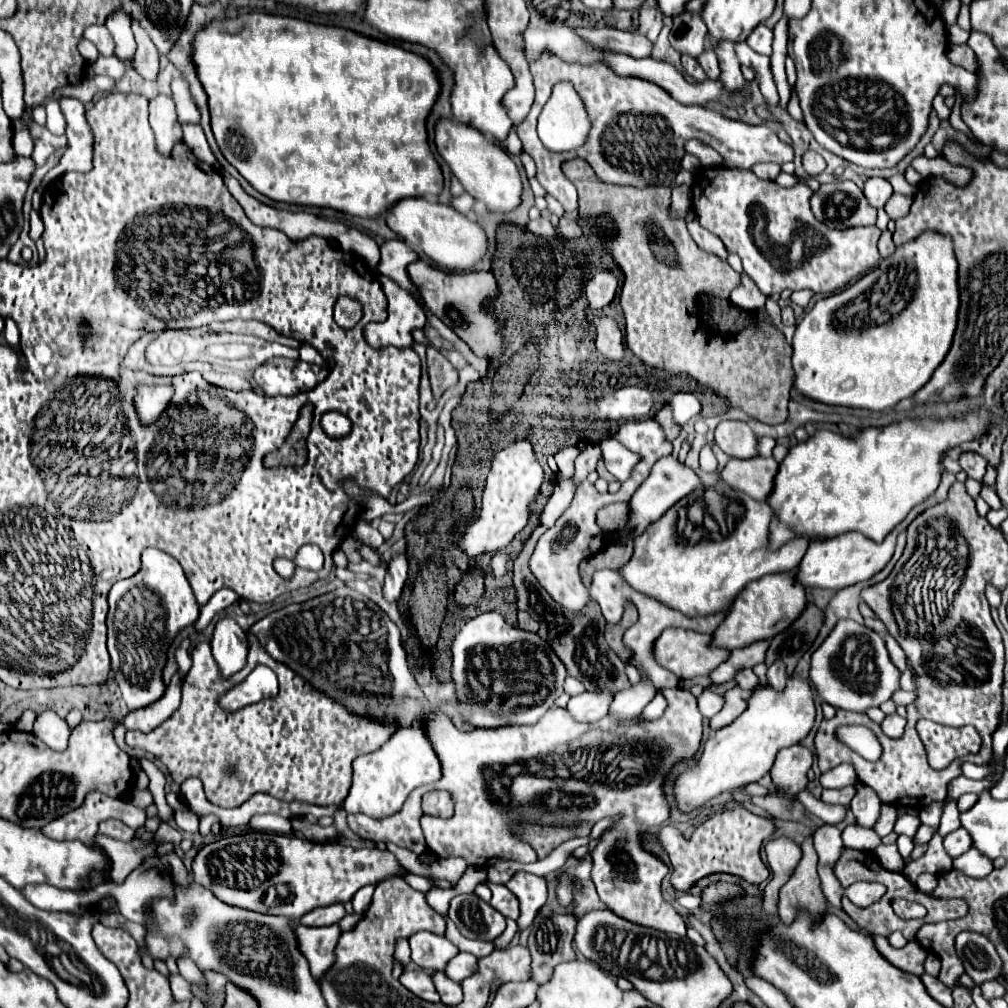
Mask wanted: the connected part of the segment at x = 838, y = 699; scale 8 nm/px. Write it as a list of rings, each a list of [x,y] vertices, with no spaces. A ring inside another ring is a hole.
[[[839,619],[829,637],[811,655],[809,679],[817,695],[837,709],[865,713],[871,707],[879,707],[899,689],[899,675],[899,669],[887,657],[881,635],[853,619]]]

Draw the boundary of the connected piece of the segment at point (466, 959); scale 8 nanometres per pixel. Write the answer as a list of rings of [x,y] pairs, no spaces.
[[[459,953],[457,957],[453,957],[445,969],[447,977],[451,977],[453,981],[461,983],[463,979],[471,977],[477,973],[477,957],[471,953]]]

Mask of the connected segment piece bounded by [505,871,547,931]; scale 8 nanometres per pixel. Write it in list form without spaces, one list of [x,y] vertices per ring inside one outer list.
[[[519,871],[511,877],[511,881],[505,887],[511,889],[521,899],[519,901],[521,915],[517,919],[517,925],[519,925],[519,931],[525,931],[533,923],[535,913],[547,901],[547,881],[543,877],[539,877],[539,885],[537,885],[537,875]]]

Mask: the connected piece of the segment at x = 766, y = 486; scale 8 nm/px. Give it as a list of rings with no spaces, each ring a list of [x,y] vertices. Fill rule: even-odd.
[[[773,457],[729,459],[719,475],[719,481],[729,485],[731,489],[747,493],[755,501],[765,501],[767,493],[771,493],[777,467],[779,465]]]

